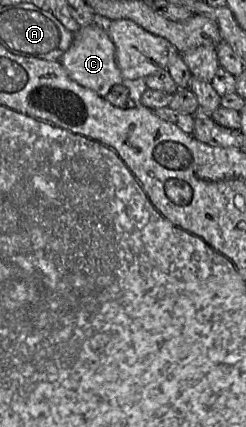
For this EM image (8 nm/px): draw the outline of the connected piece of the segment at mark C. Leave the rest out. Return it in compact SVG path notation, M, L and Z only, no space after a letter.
M97 20L79 28L60 61L73 81L101 97L105 97L114 85L122 84L124 80L116 62L115 46L106 31L105 21Z

